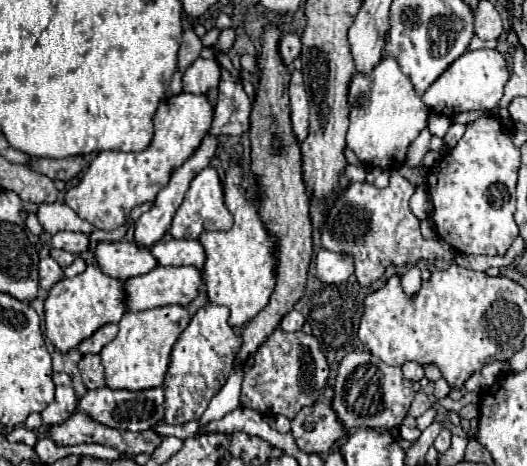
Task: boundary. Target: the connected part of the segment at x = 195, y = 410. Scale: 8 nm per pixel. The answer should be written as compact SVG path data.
M206 304L192 316L188 328L180 334L172 350L172 362L164 380L166 424L184 424L190 420L198 420L206 410L208 402L226 384L234 366L236 352L242 344L234 328L228 324L228 318L230 318L230 310L226 306Z

